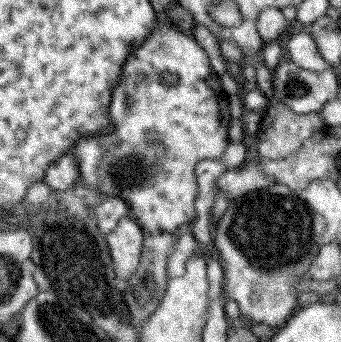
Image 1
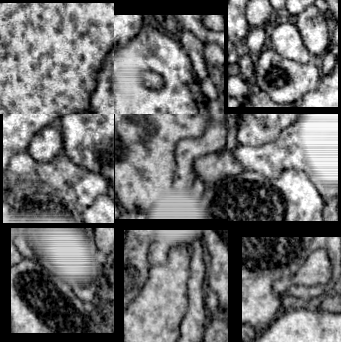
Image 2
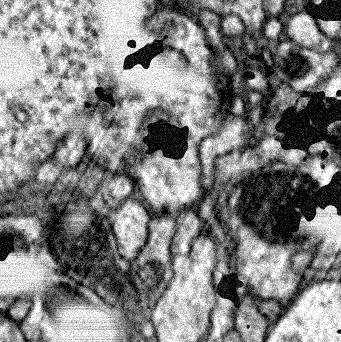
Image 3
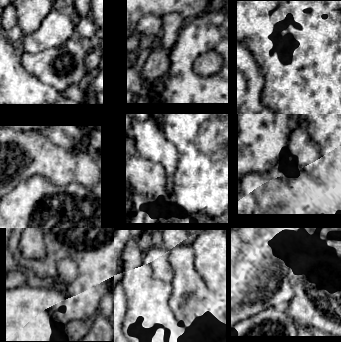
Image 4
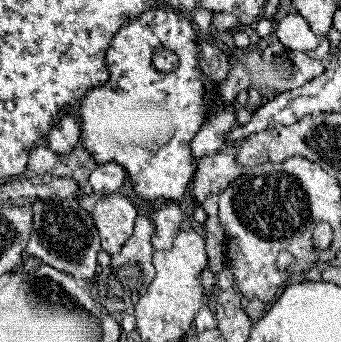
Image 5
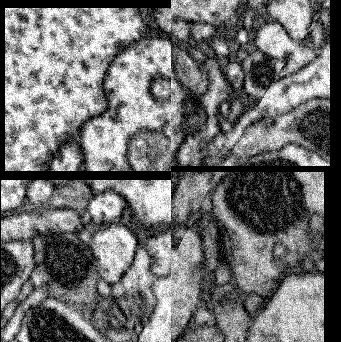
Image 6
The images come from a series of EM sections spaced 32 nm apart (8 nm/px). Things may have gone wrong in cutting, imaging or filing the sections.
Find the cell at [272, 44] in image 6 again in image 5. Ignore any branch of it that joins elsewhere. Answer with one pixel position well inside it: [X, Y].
[294, 32]

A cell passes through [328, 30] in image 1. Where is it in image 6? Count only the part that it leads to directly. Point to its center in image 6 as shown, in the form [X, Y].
[295, 13]

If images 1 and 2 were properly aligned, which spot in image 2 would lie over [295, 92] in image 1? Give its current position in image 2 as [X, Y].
[278, 81]

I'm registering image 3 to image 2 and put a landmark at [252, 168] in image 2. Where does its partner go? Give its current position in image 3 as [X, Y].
[281, 159]

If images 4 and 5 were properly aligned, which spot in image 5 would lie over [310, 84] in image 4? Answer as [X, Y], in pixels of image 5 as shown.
[60, 59]

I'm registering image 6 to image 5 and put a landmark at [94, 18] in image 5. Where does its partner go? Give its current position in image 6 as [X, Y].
[89, 48]

